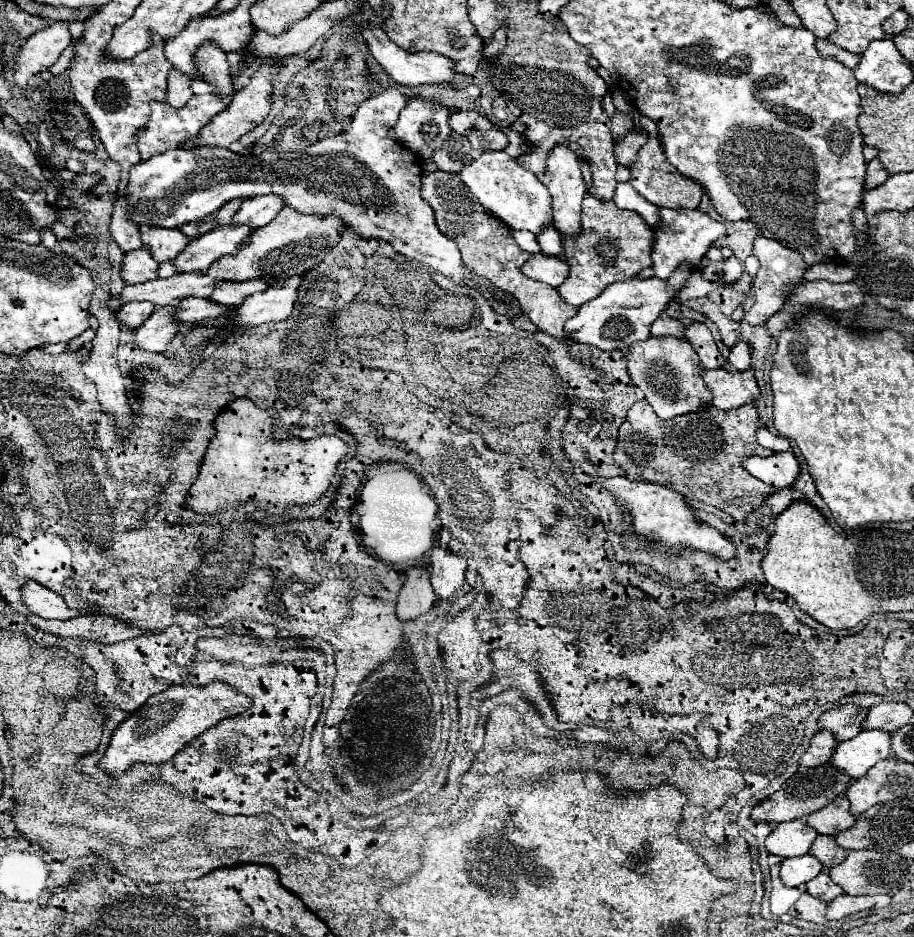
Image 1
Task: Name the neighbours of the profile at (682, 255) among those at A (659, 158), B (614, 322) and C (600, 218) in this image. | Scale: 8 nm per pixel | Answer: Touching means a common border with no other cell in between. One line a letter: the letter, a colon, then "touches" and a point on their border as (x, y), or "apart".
A: touches (678, 208)
B: touches (676, 269)
C: touches (652, 248)

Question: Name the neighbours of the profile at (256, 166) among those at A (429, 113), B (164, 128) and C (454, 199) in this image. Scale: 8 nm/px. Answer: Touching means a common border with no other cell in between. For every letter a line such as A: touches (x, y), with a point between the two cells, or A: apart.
A: touches (408, 149)
B: touches (162, 153)
C: touches (452, 240)

